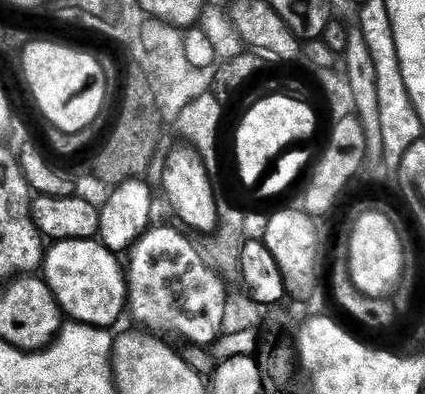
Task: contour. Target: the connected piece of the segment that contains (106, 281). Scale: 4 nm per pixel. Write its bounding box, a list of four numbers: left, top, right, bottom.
[44,238,128,329]

